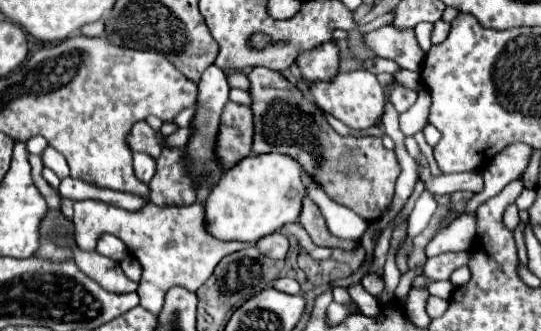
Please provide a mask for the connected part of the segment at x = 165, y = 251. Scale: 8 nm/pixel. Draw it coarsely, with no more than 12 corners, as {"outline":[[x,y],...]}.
{"outline":[[74,202],[80,250],[120,238],[142,264],[136,294],[158,314],[196,292],[242,242],[216,242],[202,204],[136,212]]}

